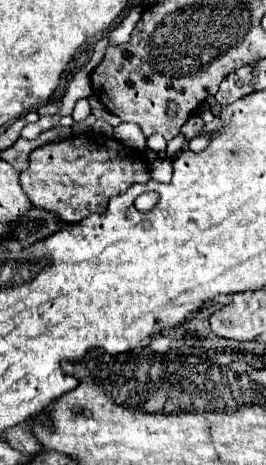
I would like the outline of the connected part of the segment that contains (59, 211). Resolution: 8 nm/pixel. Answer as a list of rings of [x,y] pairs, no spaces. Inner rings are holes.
[[[93,132],[93,140],[89,136],[71,136],[35,148],[29,158],[29,168],[21,172],[21,188],[29,200],[69,224],[95,212],[103,214],[113,196],[123,194],[135,182],[147,180],[147,162],[137,150],[97,132]]]

